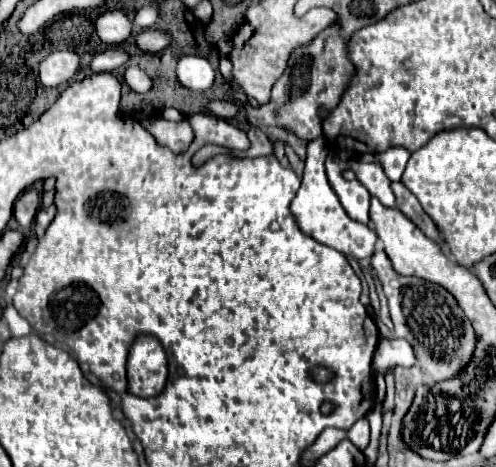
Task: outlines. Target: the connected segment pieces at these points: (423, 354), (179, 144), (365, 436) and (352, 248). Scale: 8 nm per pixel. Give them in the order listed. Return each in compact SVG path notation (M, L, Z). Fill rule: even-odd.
M378 248L372 256L372 268L376 270L388 298L390 316L394 322L392 336L410 340L418 356L418 364L424 366L424 370L434 380L454 376L464 366L464 362L470 360L472 348L476 344L474 328L462 314L462 308L456 304L456 300L442 286L436 286L422 278L398 274L382 248Z
M156 118L148 128L146 128L154 140L160 146L170 148L172 152L186 152L186 148L192 142L192 128L186 120L180 122L168 122L164 118Z
M360 418L350 430L348 430L348 438L350 442L360 448L360 450L366 450L368 444L370 444L370 428L368 428L368 420L366 418Z
M320 136L312 142L308 142L308 154L306 154L306 166L304 166L304 174L302 174L302 186L296 194L296 198L292 200L292 214L298 222L298 226L302 228L302 232L306 232L308 236L312 236L314 240L346 254L346 256L354 256L354 258L370 258L376 250L376 242L378 236L372 228L368 228L366 224L360 224L356 220L352 220L344 208L340 208L340 200L336 200L336 194L332 192L326 172L324 172L324 162L328 156L328 142Z

